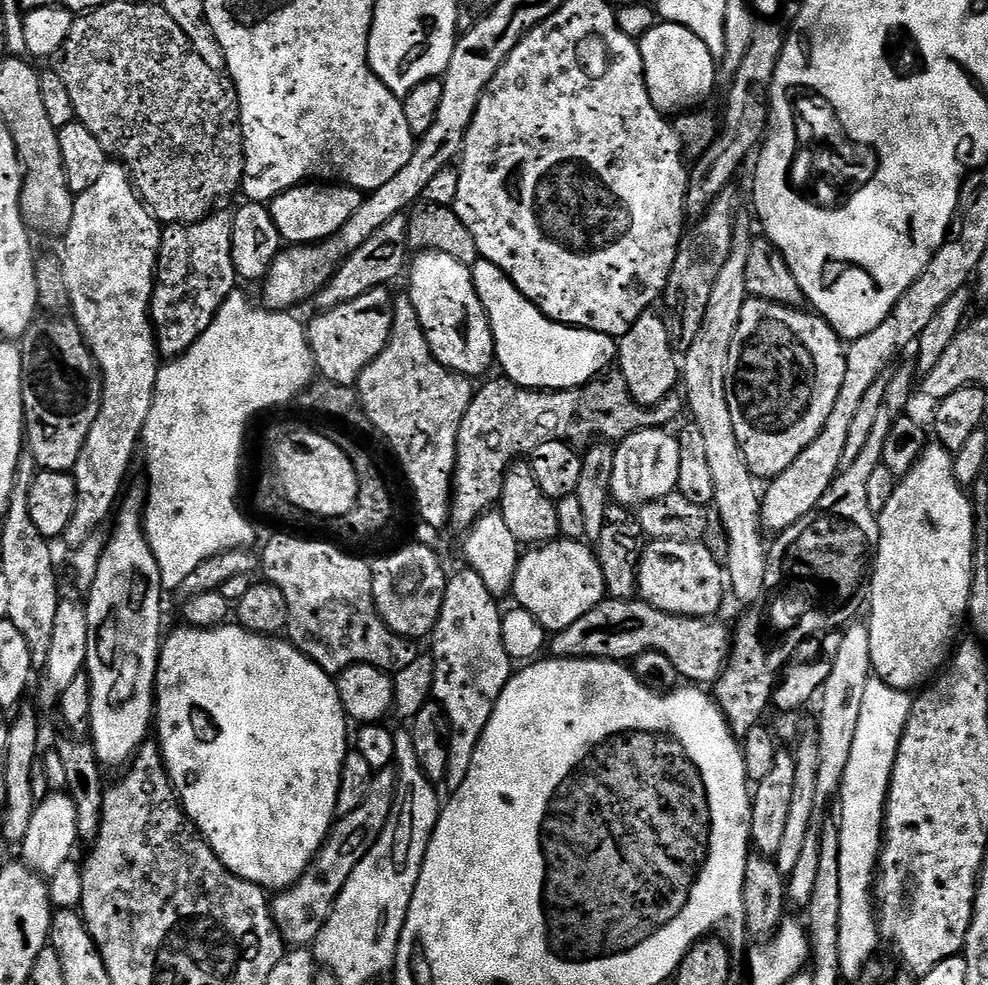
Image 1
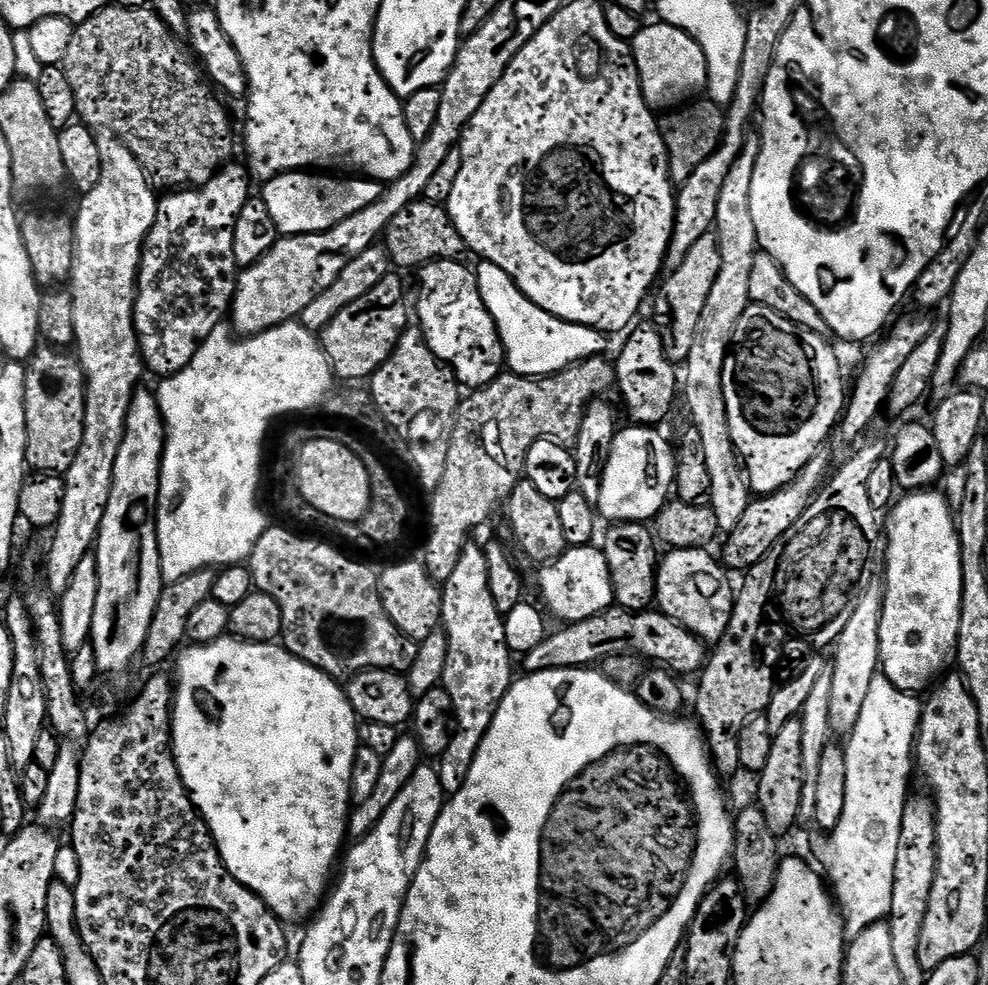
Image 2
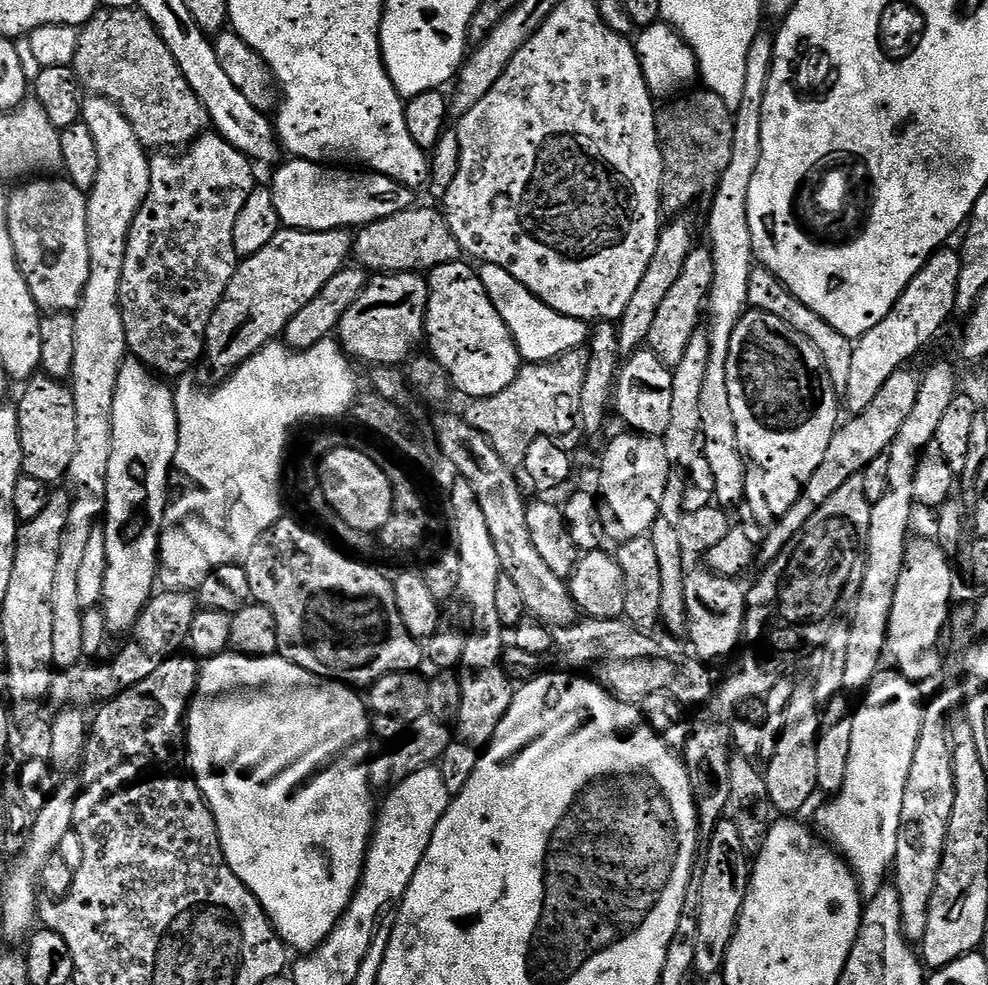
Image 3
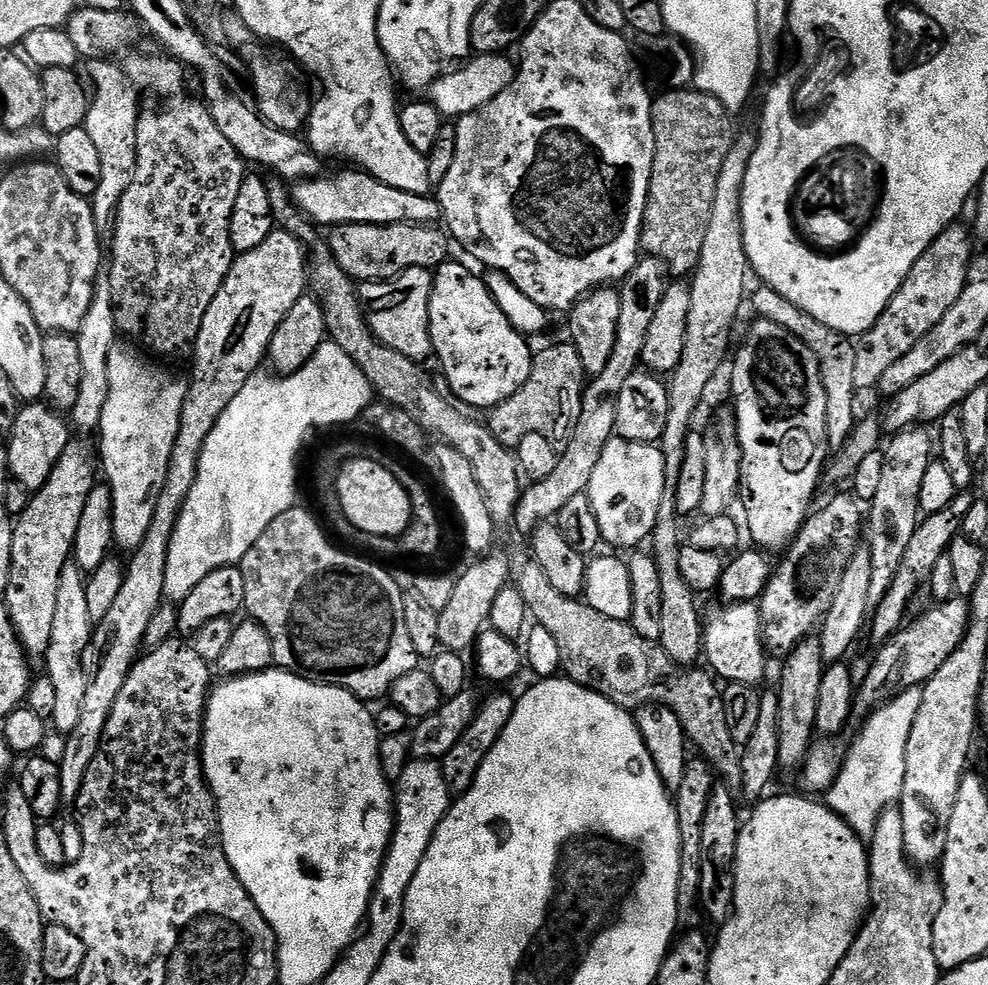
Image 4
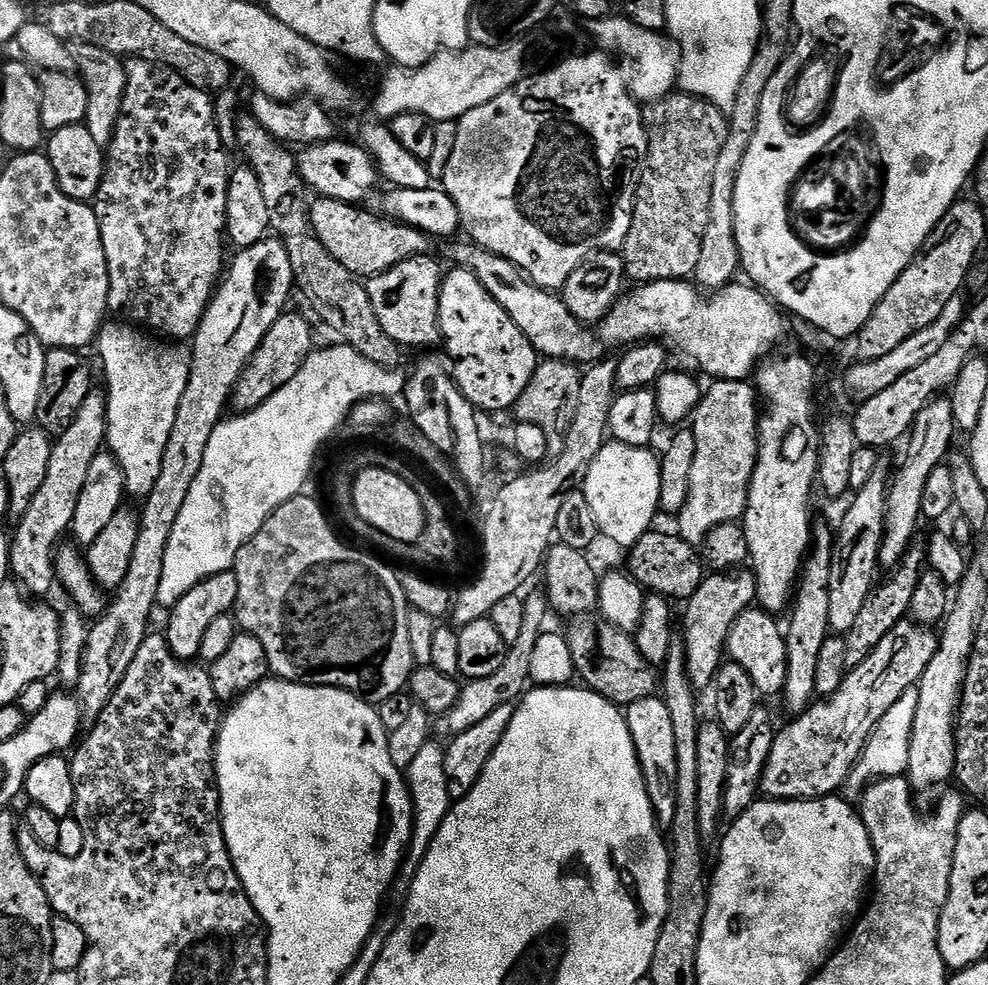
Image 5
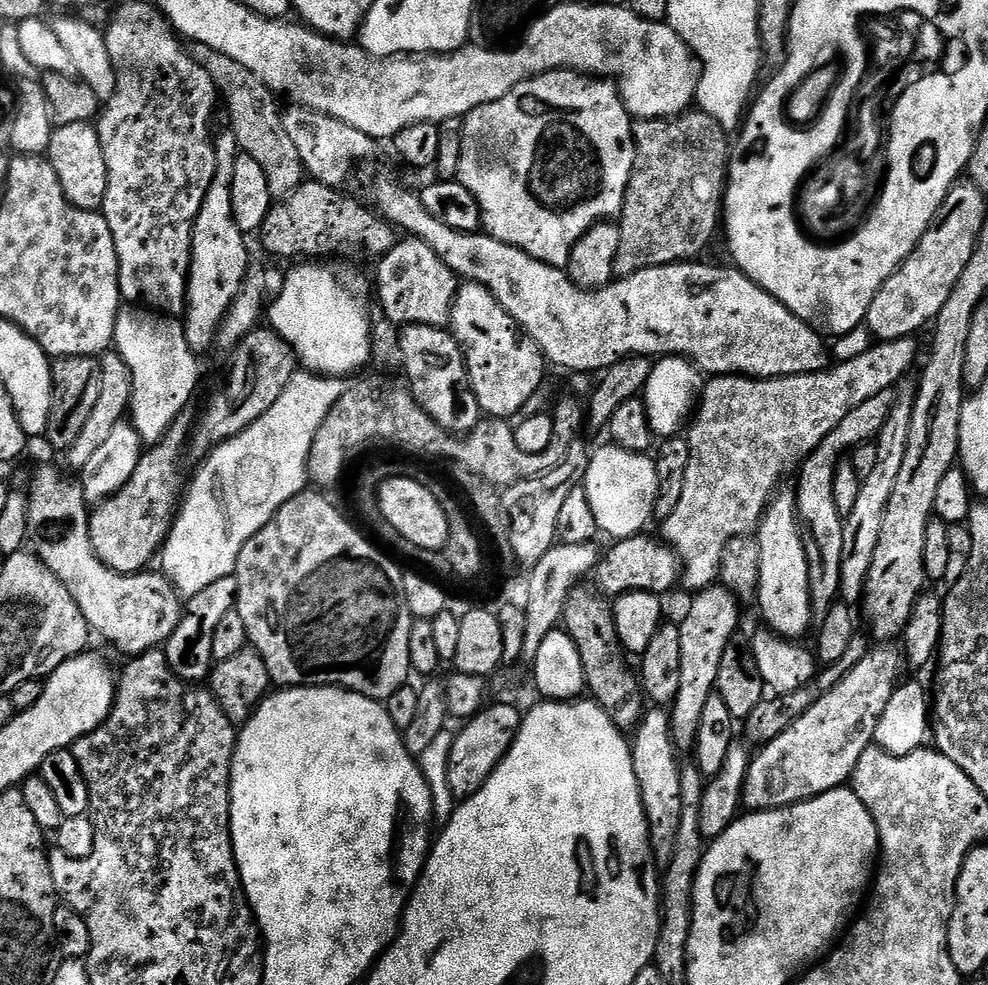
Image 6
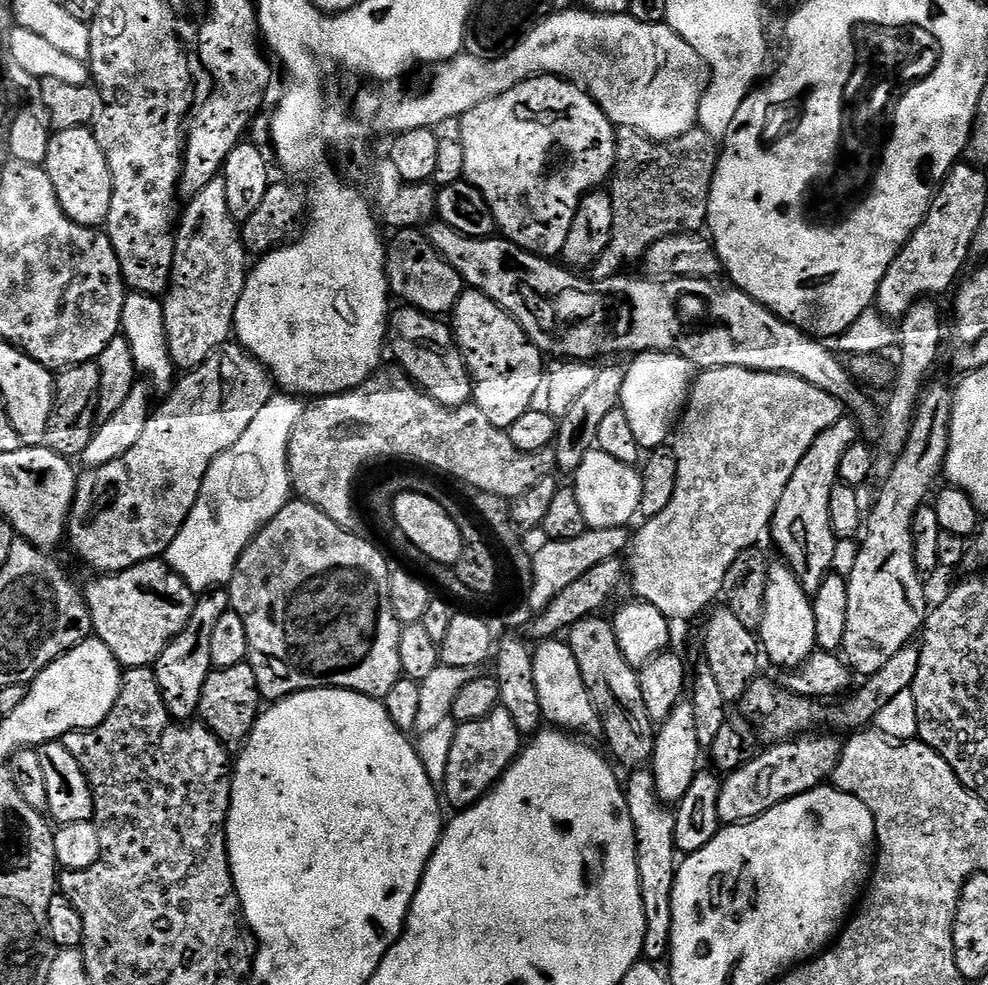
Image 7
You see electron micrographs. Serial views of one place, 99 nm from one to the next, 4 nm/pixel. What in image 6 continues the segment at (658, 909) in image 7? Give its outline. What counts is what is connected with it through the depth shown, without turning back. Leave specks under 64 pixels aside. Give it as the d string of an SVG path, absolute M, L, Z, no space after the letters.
M649 707L631 733L630 747L634 762L634 778L638 780L644 814L648 819L648 841L652 847L652 859L657 865L667 866L674 854L674 838L678 838L678 822L682 820L680 797L682 766L680 762L676 762L678 750L672 742L671 715L663 707Z

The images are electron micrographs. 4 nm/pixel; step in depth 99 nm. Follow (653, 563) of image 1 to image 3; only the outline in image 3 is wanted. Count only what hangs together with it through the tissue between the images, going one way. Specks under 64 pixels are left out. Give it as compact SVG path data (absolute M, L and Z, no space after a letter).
M697 567L697 572L689 571L684 577L686 586L686 614L688 615L687 639L692 639L695 655L705 662L724 660L736 647L742 644L745 617L745 589L739 588L737 581L730 576L719 576L707 568Z

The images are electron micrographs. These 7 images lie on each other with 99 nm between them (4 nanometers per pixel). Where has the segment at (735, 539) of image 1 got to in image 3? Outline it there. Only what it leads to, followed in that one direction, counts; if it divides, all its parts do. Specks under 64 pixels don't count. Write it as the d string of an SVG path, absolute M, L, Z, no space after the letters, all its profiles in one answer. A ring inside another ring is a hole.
M746 86L742 90L742 106L734 110L734 150L730 150L730 166L720 176L715 192L710 197L712 209L708 212L708 240L712 261L714 262L714 282L706 305L707 315L712 315L712 325L706 328L710 338L710 366L706 366L706 379L702 382L701 413L702 426L700 435L704 442L704 453L710 461L710 471L714 473L715 503L720 506L741 503L744 500L744 459L738 450L738 434L734 430L734 410L730 410L730 386L726 382L726 362L730 350L730 338L734 334L734 326L744 317L748 308L746 286L750 286L750 274L754 267L754 253L750 238L750 218L748 217L748 199L750 198L750 181L754 178L754 170L758 170L758 158L762 158L762 130L758 130L758 114L764 114L764 99L768 86ZM744 118L756 120L756 132L742 132Z

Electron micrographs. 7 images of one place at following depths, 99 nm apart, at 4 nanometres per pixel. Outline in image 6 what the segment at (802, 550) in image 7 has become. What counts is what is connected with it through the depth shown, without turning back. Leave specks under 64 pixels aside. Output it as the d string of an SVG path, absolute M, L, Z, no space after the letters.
M891 388L882 390L882 394L874 394L862 406L854 406L842 422L808 455L808 459L799 465L800 481L794 485L796 493L796 515L802 529L800 537L806 550L808 563L808 590L812 603L812 615L823 618L833 604L837 603L840 594L840 567L842 566L842 534L844 522L834 506L834 478L836 469L842 462L840 455L851 453L859 444L875 441L877 434L886 426L886 418L896 401L896 392Z

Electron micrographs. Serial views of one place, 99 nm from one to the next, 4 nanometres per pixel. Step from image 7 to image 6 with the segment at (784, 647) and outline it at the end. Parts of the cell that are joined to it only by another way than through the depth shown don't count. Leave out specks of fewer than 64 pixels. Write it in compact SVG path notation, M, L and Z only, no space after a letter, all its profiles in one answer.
M788 490L777 491L768 501L768 509L760 519L760 527L754 533L758 546L758 605L769 629L775 635L796 642L800 635L814 624L812 603L808 590L808 563L802 542L801 527L796 515L796 493Z

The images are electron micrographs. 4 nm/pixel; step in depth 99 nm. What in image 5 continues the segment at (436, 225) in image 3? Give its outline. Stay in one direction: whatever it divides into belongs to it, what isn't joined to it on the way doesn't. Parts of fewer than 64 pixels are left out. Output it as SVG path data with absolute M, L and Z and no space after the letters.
M323 198L317 199L310 208L312 225L322 246L326 246L326 250L330 250L330 254L356 277L371 278L398 266L398 262L429 255L430 238L422 230L364 210L355 204Z

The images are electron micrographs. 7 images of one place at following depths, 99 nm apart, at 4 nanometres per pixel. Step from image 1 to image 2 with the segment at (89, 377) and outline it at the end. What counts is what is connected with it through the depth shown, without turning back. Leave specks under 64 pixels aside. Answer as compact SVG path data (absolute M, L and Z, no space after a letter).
M51 346L37 347L36 353L26 361L26 367L26 458L29 469L32 472L66 473L74 466L78 446L82 446L88 405L84 368L71 351Z

